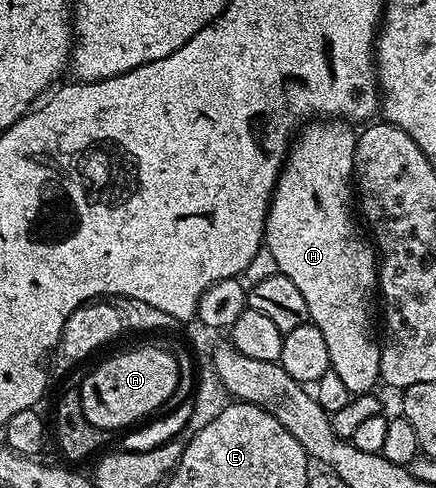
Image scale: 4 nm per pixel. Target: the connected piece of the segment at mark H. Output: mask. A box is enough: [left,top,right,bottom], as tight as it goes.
[263,120,381,396]

